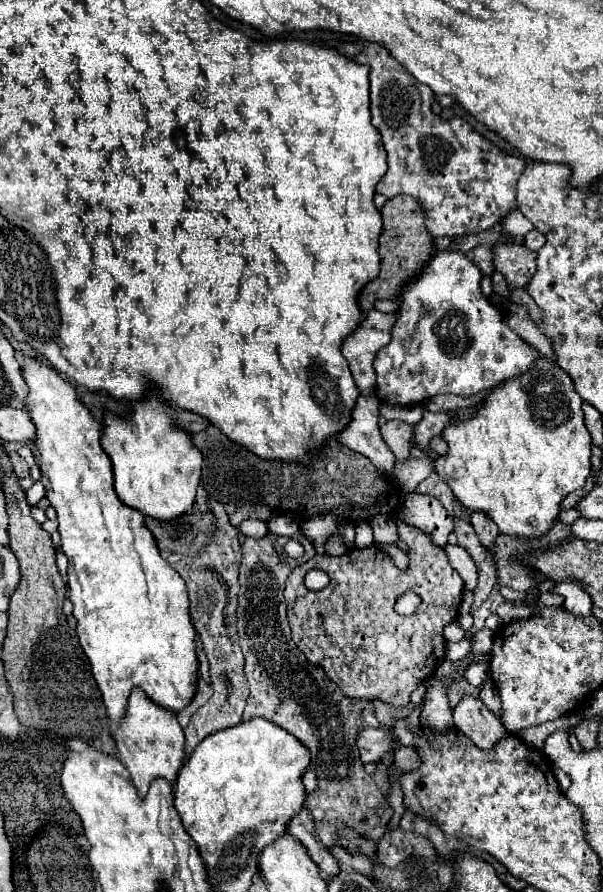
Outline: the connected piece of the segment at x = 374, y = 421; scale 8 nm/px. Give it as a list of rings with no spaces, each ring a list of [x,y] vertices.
[[[362,395],[356,403],[356,409],[352,411],[350,427],[338,435],[338,441],[368,457],[376,469],[380,469],[380,473],[392,475],[396,457],[380,435],[380,405],[382,401],[376,395]]]

